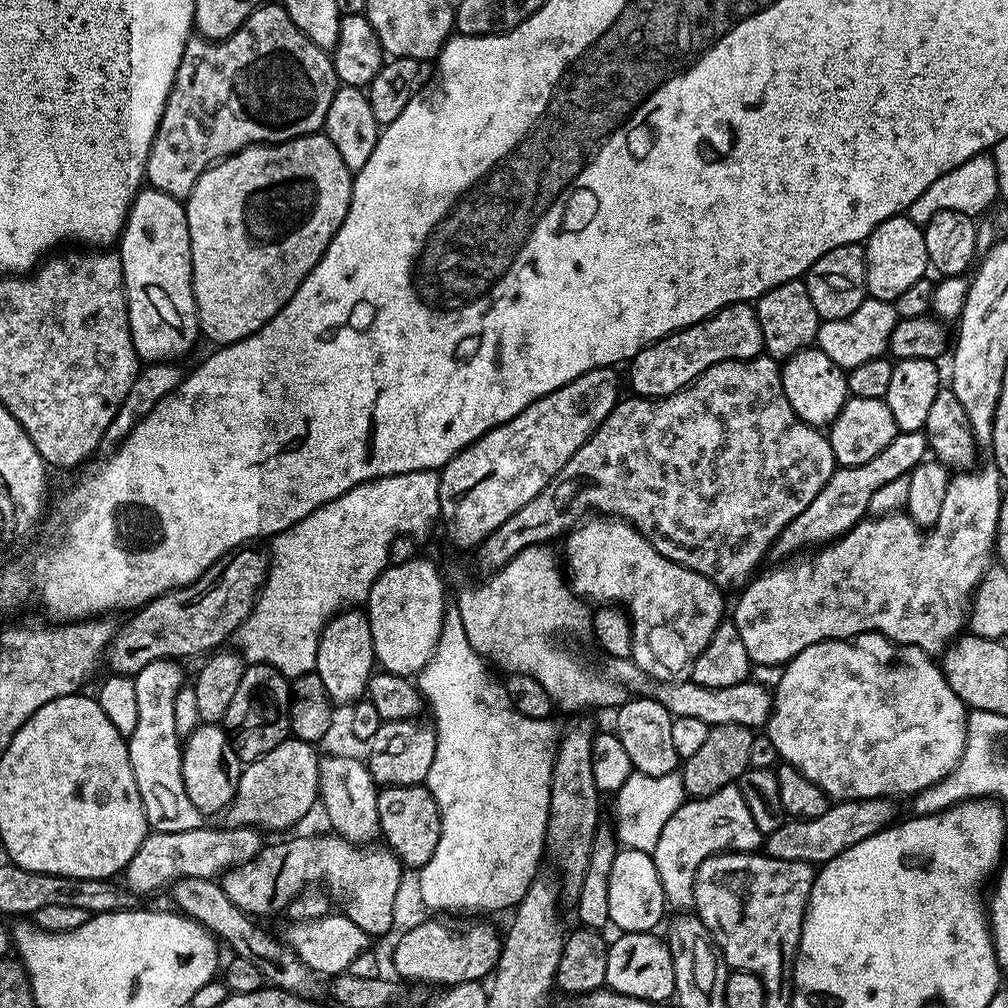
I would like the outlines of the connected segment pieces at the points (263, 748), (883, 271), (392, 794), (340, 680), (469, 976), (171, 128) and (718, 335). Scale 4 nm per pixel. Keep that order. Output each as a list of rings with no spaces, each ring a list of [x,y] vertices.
[[[248,664],[242,674],[242,682],[238,682],[238,690],[230,702],[230,710],[226,710],[222,727],[228,733],[228,741],[236,751],[241,762],[251,762],[265,756],[274,746],[289,739],[288,726],[288,694],[289,681],[268,664]]]
[[[907,215],[891,216],[868,236],[864,244],[864,265],[868,296],[873,300],[894,302],[898,294],[914,286],[914,282],[925,279],[927,272],[924,271],[929,271],[923,227],[916,225]]]
[[[411,784],[410,786],[398,786],[397,788],[381,787],[377,791],[378,798],[378,822],[380,823],[380,836],[383,843],[391,848],[393,854],[398,857],[405,869],[419,870],[426,862],[430,862],[434,849],[438,846],[440,837],[440,811],[438,802],[430,794],[430,790],[424,784]]]
[[[341,610],[320,631],[315,671],[318,678],[322,678],[322,686],[326,686],[326,694],[333,705],[351,706],[361,699],[368,691],[368,679],[376,663],[370,622],[363,611]]]
[[[432,918],[413,926],[400,936],[392,952],[392,968],[404,980],[451,986],[483,981],[496,971],[500,960],[501,933],[484,918]]]
[[[261,3],[227,40],[206,40],[199,34],[193,35],[184,47],[182,62],[150,146],[148,165],[144,167],[147,183],[183,201],[210,165],[235,152],[254,144],[280,144],[283,140],[319,133],[337,87],[331,55],[310,42],[310,38],[290,22],[283,3]]]
[[[751,303],[731,304],[722,310],[718,310],[713,316],[707,316],[702,322],[698,322],[689,328],[683,328],[654,341],[650,346],[642,349],[638,355],[627,365],[628,380],[632,383],[631,391],[638,396],[655,398],[657,396],[669,396],[686,385],[698,379],[710,366],[727,360],[749,360],[764,352],[764,339],[762,338],[762,326],[758,326],[758,314]]]

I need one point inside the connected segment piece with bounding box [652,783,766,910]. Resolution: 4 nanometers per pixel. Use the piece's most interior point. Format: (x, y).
(702, 827)

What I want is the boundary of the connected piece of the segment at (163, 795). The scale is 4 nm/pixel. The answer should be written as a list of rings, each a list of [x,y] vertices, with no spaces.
[[[155,660],[134,677],[134,691],[138,694],[138,726],[134,726],[134,734],[127,737],[128,753],[148,827],[153,832],[194,830],[202,824],[202,814],[184,793],[180,761],[182,740],[174,730],[174,698],[178,698],[178,690],[186,684],[180,666],[175,660]]]

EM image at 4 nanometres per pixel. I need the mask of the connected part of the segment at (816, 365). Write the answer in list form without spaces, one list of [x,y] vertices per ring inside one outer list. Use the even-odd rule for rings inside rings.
[[[811,347],[798,350],[798,354],[783,361],[780,377],[782,390],[786,390],[786,398],[790,398],[790,406],[794,406],[794,414],[802,422],[813,428],[827,429],[849,400],[848,373],[834,362],[834,358],[826,355],[821,348]]]

